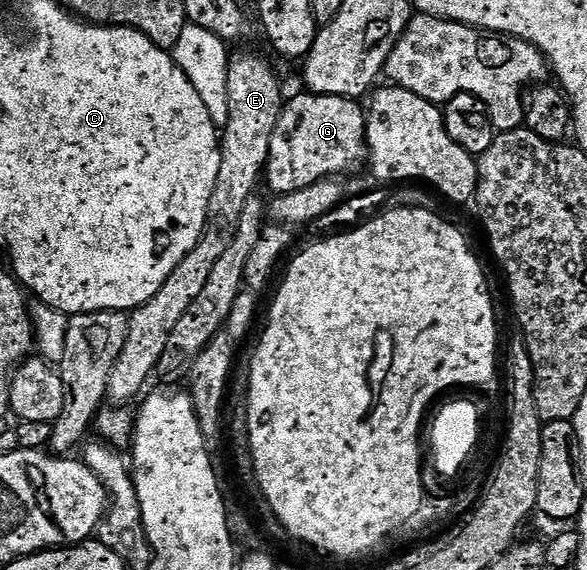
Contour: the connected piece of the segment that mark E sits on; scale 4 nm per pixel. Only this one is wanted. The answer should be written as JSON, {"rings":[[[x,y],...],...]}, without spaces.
{"rings":[[[250,50],[235,53],[228,68],[228,124],[220,134],[220,176],[216,176],[216,188],[212,200],[208,200],[208,216],[205,232],[188,256],[173,269],[172,275],[161,286],[150,301],[129,313],[129,330],[124,350],[110,374],[107,395],[116,404],[128,404],[145,386],[150,376],[157,371],[160,357],[168,346],[168,338],[188,308],[204,292],[213,265],[232,244],[232,238],[239,228],[244,204],[255,197],[254,190],[263,181],[266,161],[272,144],[272,132],[276,132],[278,118],[282,115],[284,97],[278,74],[258,54]]]}

